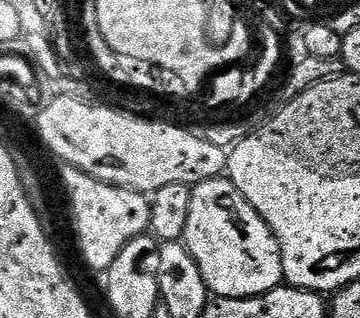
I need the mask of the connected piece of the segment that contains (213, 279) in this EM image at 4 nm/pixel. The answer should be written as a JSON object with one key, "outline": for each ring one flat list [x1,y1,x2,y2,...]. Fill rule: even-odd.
{"outline":[[226,176,192,188,185,244,215,297,256,297,284,284,281,251,273,231]]}

